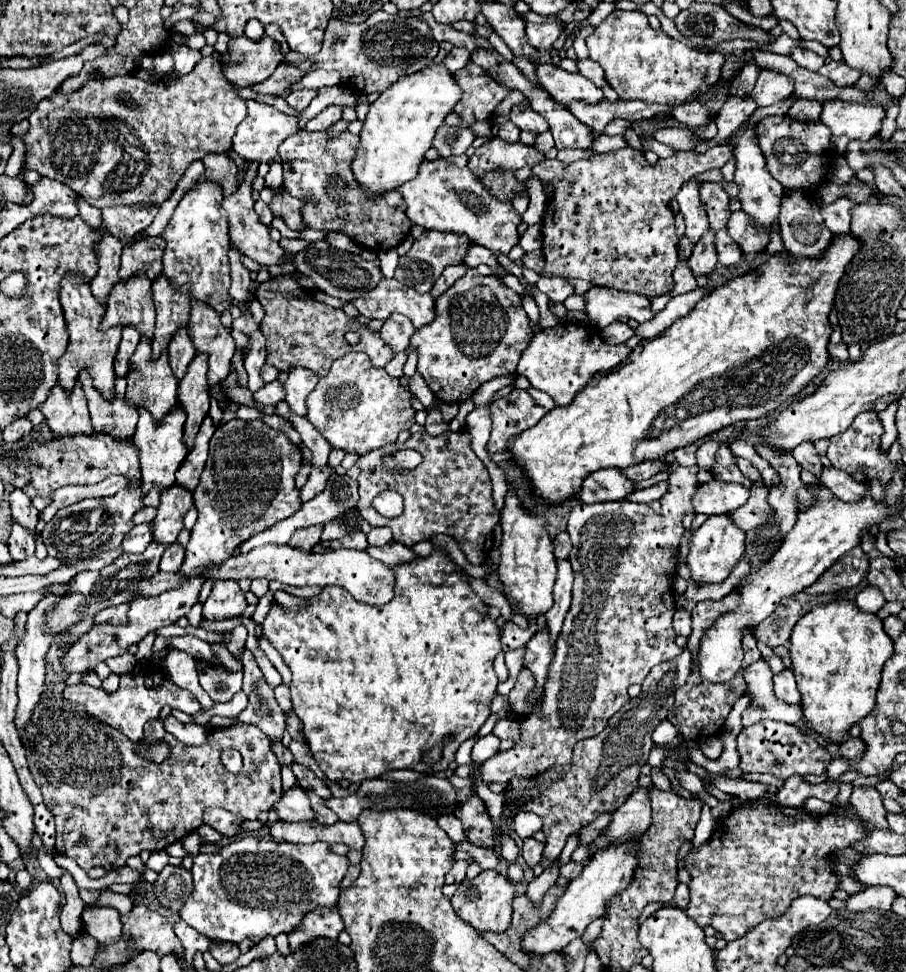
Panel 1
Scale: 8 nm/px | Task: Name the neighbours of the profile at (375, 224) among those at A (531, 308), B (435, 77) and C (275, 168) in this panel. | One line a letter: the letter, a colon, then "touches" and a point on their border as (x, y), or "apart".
A: apart
B: touches (358, 182)
C: touches (282, 175)

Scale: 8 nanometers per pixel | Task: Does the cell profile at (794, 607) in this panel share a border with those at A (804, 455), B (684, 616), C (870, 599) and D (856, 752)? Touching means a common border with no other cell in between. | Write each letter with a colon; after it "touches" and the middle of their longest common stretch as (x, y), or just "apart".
A: apart
B: apart
C: apart
D: apart

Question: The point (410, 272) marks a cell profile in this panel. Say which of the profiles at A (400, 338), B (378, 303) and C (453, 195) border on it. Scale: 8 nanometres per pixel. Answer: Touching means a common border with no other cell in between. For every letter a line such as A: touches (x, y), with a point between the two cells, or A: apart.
A: apart
B: touches (410, 287)
C: touches (451, 232)

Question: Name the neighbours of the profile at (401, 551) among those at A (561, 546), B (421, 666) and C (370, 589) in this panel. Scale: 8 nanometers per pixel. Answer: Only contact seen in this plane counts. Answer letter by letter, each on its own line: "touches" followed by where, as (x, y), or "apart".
A: apart
B: touches (405, 563)
C: touches (378, 559)

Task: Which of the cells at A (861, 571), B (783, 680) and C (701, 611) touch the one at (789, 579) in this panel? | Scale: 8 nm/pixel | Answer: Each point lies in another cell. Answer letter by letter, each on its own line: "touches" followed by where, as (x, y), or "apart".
A: touches (832, 564)
B: apart
C: touches (715, 619)

